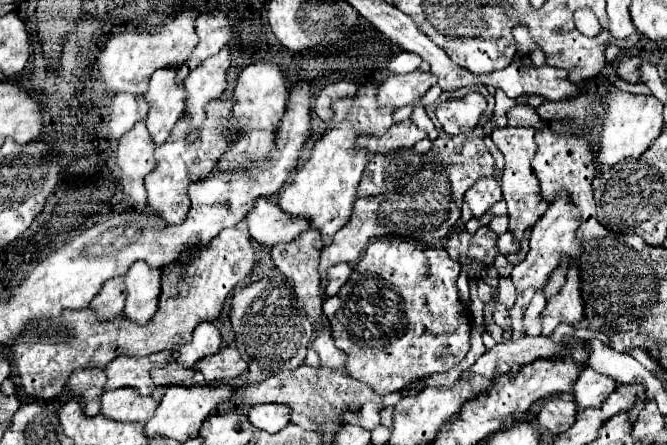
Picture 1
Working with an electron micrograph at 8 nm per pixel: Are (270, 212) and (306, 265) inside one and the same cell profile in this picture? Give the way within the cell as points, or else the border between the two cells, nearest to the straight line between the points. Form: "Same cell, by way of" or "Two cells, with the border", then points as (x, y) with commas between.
Two cells, with the border (268, 250), (277, 244), (295, 240), (295, 238), (312, 229)

